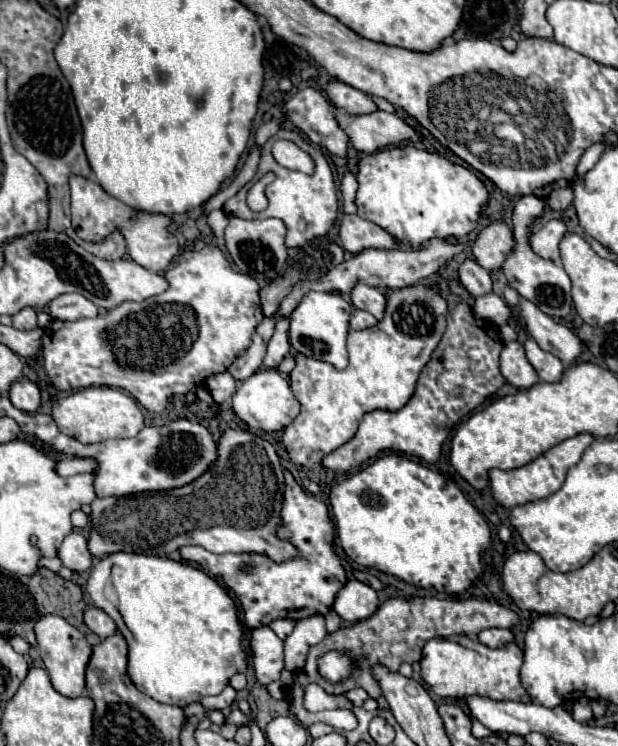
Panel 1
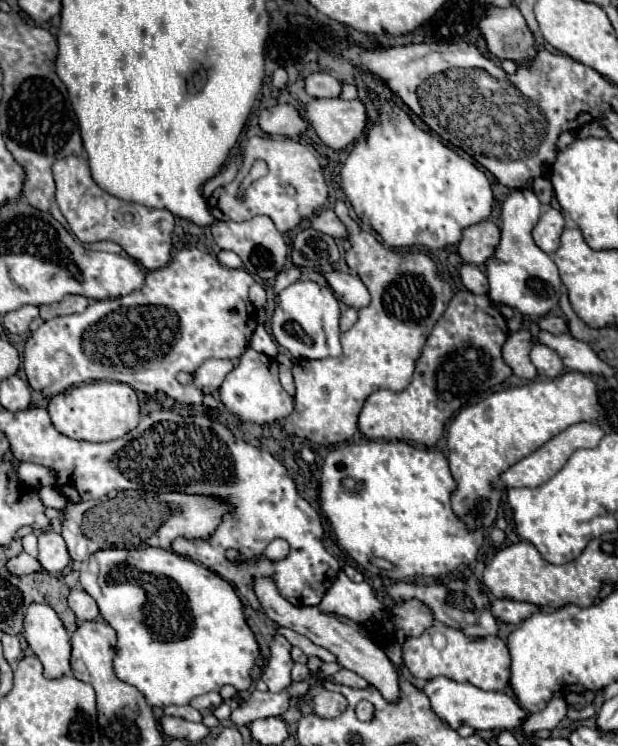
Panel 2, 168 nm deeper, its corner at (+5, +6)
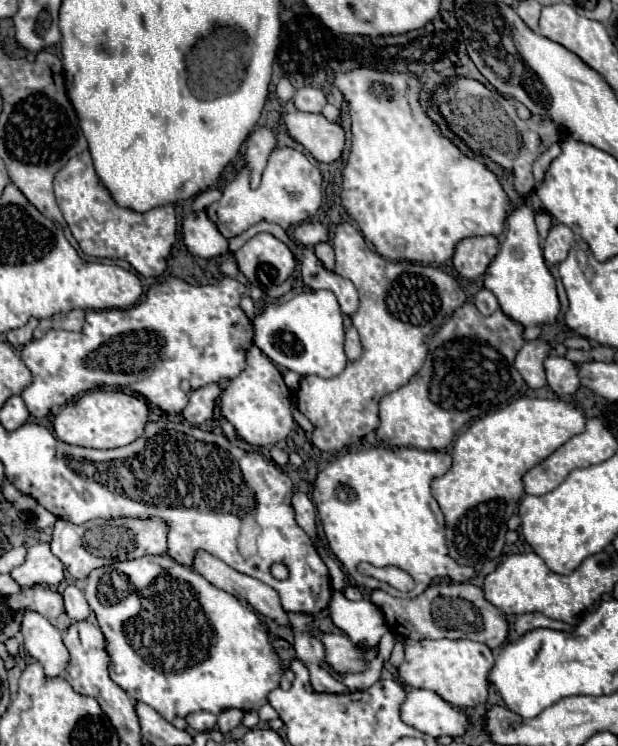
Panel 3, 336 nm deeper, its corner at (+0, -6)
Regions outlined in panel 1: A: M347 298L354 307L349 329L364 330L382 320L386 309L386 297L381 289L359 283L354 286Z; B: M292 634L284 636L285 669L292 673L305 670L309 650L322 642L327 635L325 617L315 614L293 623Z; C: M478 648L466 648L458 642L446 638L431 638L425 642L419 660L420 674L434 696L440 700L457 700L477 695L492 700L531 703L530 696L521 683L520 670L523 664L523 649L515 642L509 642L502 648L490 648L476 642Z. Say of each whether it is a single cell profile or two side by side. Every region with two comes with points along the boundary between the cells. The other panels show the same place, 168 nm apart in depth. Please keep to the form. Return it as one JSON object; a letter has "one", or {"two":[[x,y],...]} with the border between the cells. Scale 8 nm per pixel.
{"A":{"two":[[354,309],[364,309],[371,313],[378,321]]},"B":"one","C":"one"}

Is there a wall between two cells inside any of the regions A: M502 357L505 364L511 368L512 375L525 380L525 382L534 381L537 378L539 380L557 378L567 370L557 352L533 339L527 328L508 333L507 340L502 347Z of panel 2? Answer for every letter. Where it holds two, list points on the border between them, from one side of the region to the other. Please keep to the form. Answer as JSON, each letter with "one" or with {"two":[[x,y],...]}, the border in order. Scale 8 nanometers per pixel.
{"A":{"two":[[534,339],[530,347],[529,358],[538,377]]}}

